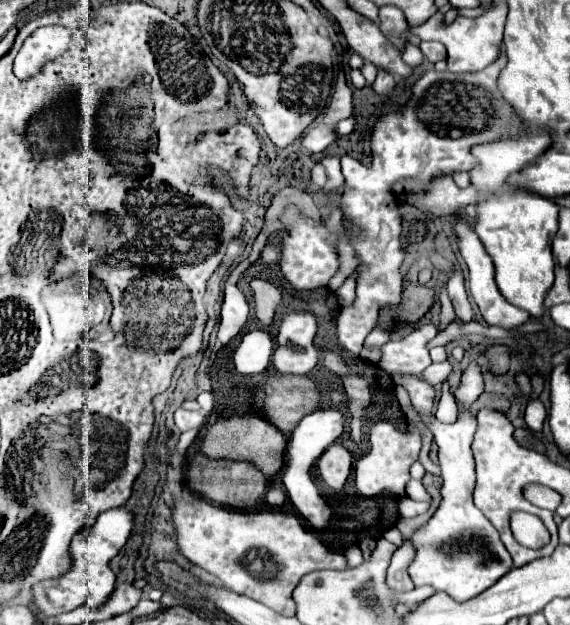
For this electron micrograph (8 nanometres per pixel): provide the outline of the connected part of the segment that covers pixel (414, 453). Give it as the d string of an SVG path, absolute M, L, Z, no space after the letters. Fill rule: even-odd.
M386 420L376 422L368 434L370 442L370 451L358 459L356 471L360 467L360 473L355 475L355 485L357 492L363 497L374 497L384 491L402 497L404 495L404 485L410 479L410 465L418 461L418 453L422 449L422 435L420 431L413 426L408 425L404 432L399 431L396 427Z

